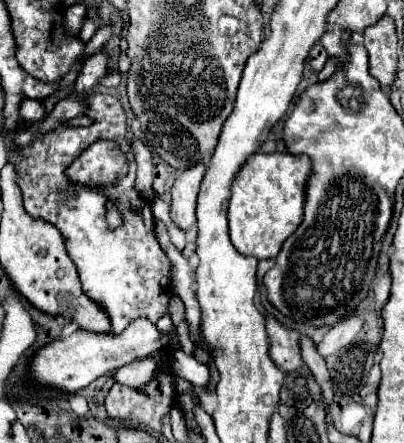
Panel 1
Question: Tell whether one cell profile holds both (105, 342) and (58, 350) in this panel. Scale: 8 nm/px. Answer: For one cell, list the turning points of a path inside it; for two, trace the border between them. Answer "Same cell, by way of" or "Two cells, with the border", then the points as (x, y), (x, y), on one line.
Same cell, by way of (81, 357)

